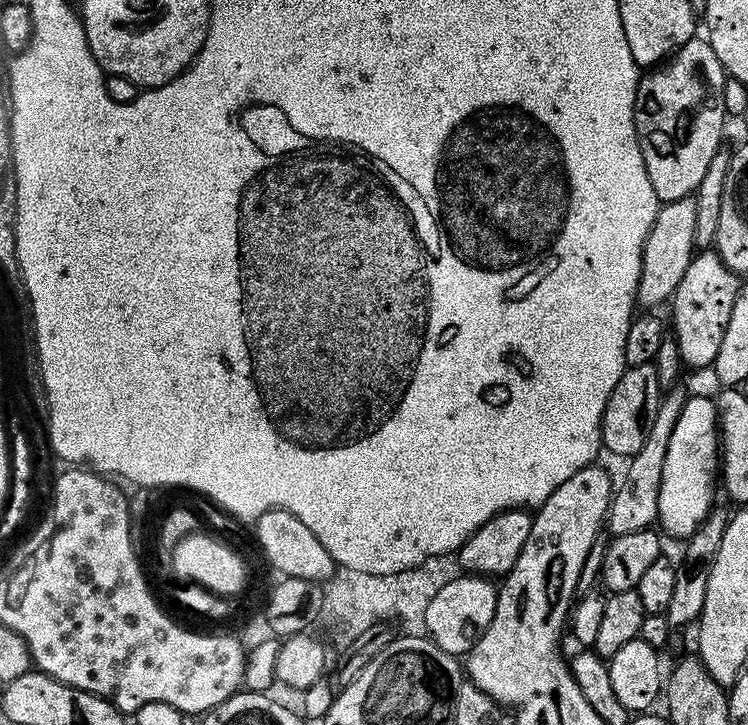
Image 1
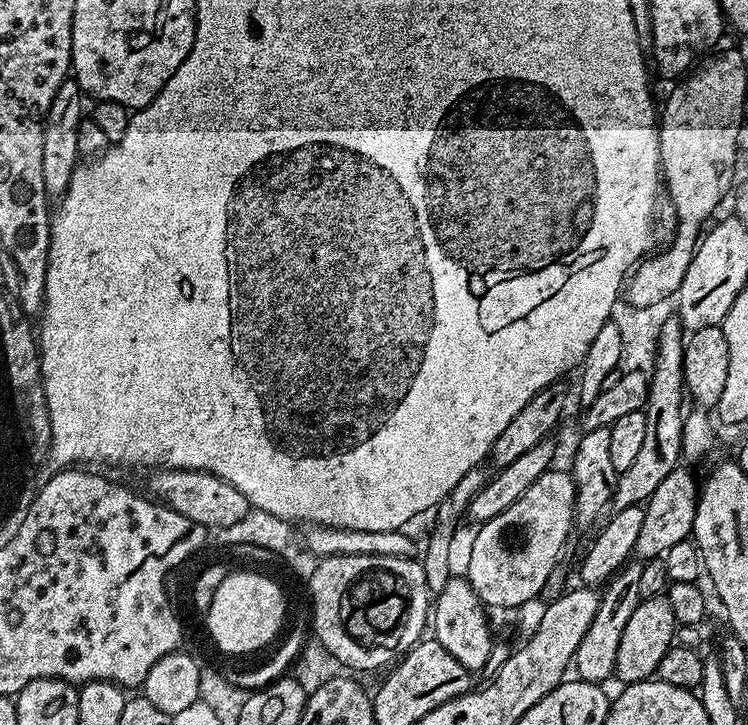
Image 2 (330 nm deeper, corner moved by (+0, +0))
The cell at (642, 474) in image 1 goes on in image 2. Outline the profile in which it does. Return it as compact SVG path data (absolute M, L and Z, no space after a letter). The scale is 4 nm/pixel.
M632 562L621 568L607 584L603 585L598 614L594 614L590 622L590 630L586 630L582 642L578 642L574 672L579 679L589 680L591 684L600 684L607 676L611 677L615 673L618 642L622 639L622 630L626 630L626 622L630 622L630 614L634 614L642 599L638 590L638 582L641 578L642 563Z

